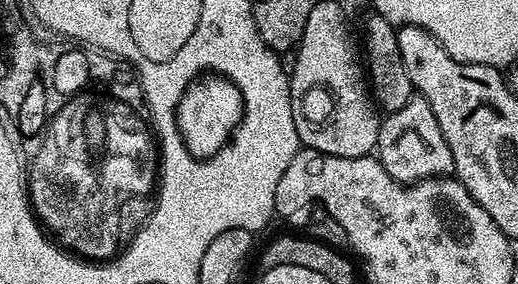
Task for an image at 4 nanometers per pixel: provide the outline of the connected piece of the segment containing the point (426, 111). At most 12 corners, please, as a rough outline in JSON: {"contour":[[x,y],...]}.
{"contour":[[431,106],[382,119],[375,155],[401,184],[453,172]]}

